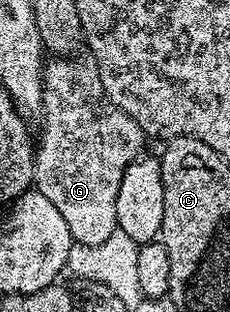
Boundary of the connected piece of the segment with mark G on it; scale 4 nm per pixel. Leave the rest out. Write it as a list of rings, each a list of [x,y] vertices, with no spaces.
[[[87,52],[70,58],[53,57],[51,61],[45,65],[44,108],[42,111],[42,119],[43,118],[44,132],[41,134],[40,138],[38,136],[38,145],[34,150],[35,189],[40,190],[42,196],[46,196],[46,200],[50,200],[50,204],[54,204],[54,208],[58,208],[58,212],[62,212],[62,220],[66,220],[66,228],[70,228],[70,236],[72,237],[73,243],[81,242],[86,245],[102,244],[104,240],[109,239],[112,232],[118,229],[116,224],[118,184],[122,184],[122,176],[126,172],[128,165],[135,162],[137,158],[145,153],[144,142],[146,143],[146,136],[142,132],[142,128],[138,128],[138,124],[130,116],[126,116],[126,112],[122,112],[122,108],[118,108],[108,99],[106,92],[102,88],[102,80],[98,76],[98,64],[92,59],[92,55]]]

